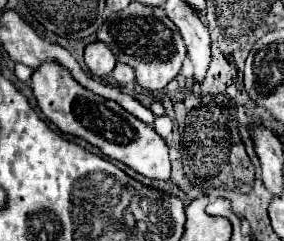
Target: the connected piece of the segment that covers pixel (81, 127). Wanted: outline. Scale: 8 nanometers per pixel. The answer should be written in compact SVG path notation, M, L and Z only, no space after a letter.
M55 60L41 62L41 66L31 75L30 83L33 94L39 102L39 108L59 130L85 138L101 152L105 152L105 156L127 164L129 168L133 168L143 176L157 180L169 178L171 174L169 146L153 126L135 118L117 102L105 100L93 94L91 90L83 88L79 82L73 80L71 72Z

